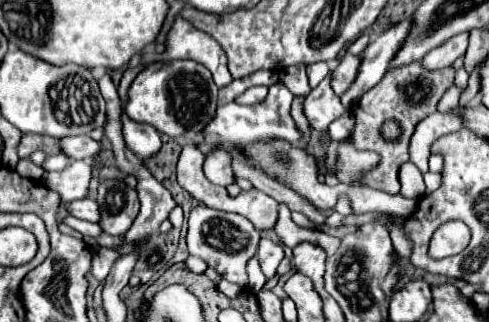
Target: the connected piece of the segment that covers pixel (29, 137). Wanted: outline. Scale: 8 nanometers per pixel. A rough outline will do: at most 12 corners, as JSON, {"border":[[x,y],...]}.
{"border":[[23,134],[17,144],[19,158],[29,158],[45,144],[53,146],[49,136]]}

